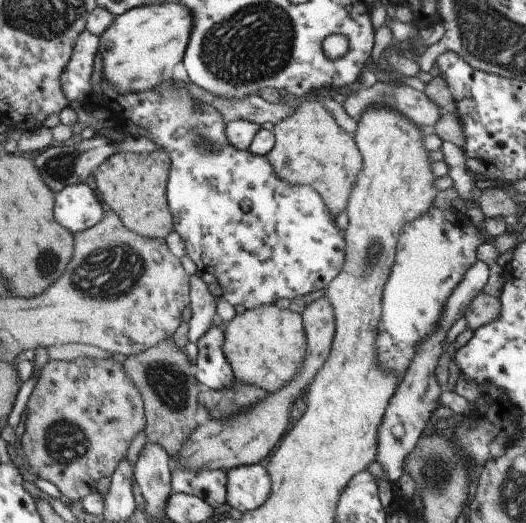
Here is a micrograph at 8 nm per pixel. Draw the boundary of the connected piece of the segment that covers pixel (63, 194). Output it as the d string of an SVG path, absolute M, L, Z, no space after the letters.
M86 182L64 186L56 193L54 217L72 233L90 229L102 221L104 214L96 193Z

